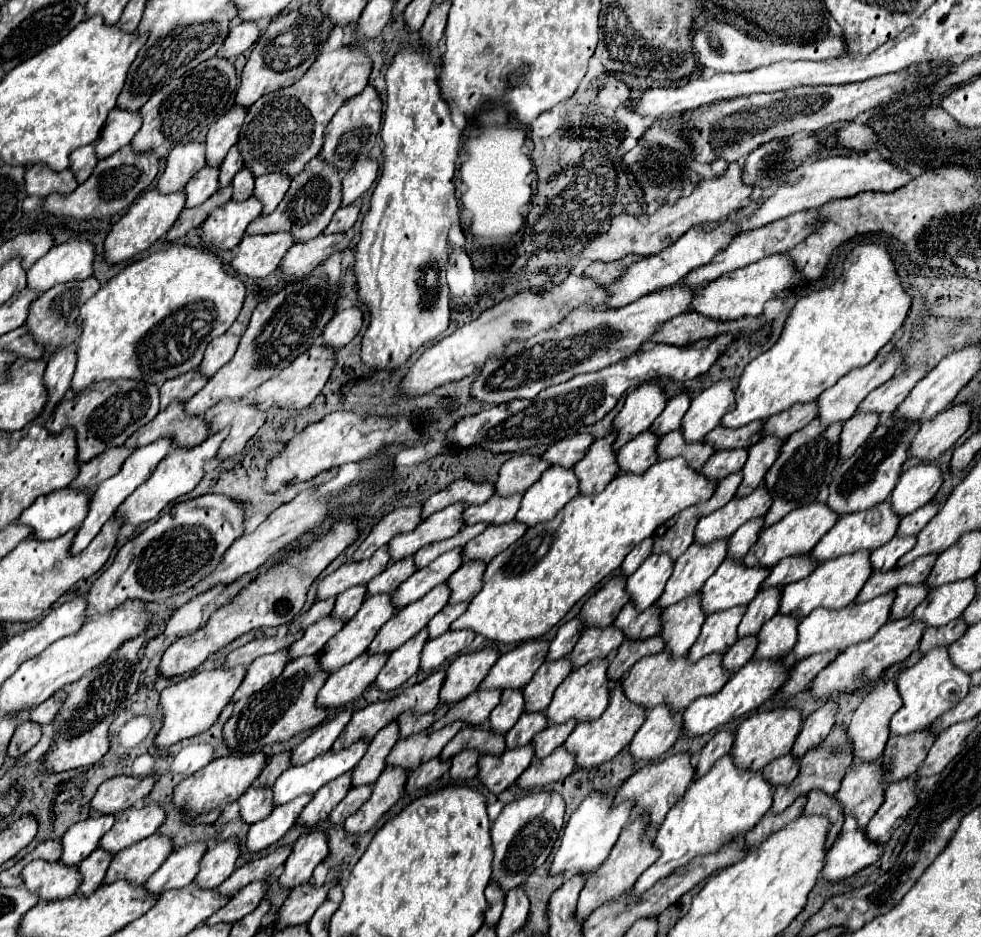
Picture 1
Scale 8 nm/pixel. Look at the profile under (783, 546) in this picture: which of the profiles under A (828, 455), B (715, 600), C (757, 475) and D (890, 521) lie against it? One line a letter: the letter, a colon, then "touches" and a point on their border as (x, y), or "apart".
A: touches (787, 513)
B: touches (753, 567)
C: apart
D: touches (824, 535)

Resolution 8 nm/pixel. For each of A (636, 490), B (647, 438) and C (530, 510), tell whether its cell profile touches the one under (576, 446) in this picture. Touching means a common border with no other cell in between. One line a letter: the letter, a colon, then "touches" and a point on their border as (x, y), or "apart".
A: apart
B: apart
C: touches (560, 466)

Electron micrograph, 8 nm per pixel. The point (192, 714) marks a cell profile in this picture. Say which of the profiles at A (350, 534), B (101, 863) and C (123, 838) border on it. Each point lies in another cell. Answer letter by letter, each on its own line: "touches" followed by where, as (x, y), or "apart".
A: touches (193, 671)
B: apart
C: apart

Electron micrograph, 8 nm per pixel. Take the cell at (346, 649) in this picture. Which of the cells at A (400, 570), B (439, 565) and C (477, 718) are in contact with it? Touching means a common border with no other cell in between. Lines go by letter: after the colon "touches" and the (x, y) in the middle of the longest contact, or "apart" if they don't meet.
A: touches (378, 593)
B: touches (392, 603)
C: apart

